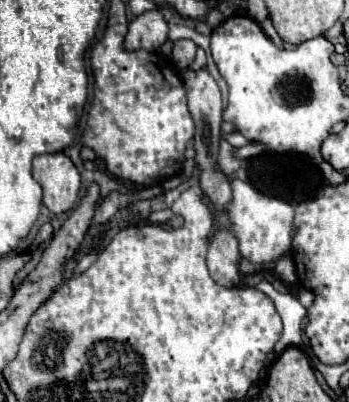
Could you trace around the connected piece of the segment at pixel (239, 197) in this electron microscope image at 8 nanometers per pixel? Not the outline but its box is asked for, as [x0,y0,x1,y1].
[227,180,293,262]

